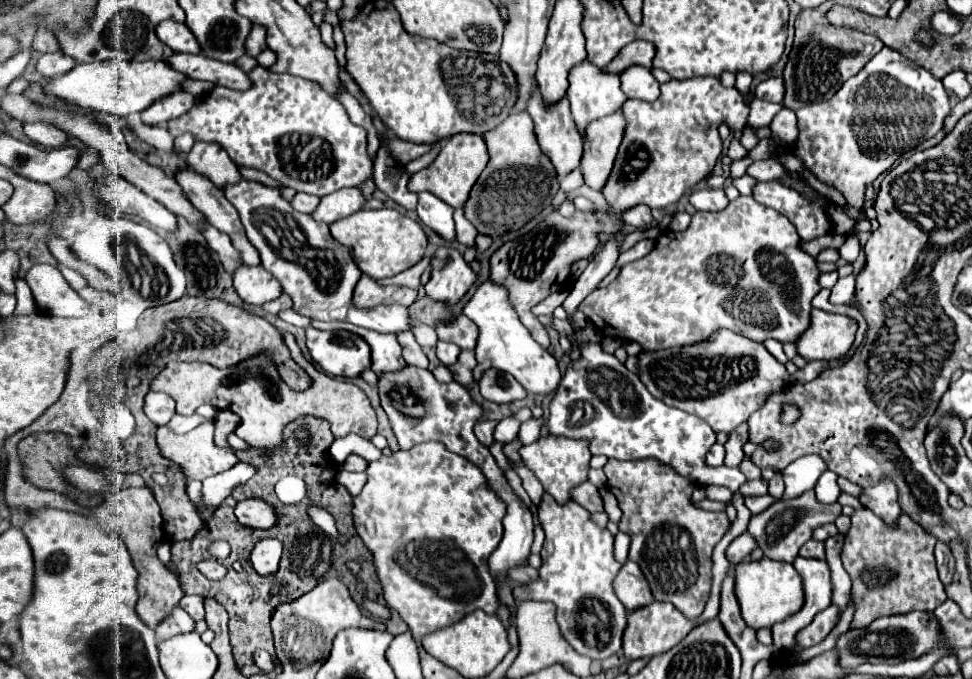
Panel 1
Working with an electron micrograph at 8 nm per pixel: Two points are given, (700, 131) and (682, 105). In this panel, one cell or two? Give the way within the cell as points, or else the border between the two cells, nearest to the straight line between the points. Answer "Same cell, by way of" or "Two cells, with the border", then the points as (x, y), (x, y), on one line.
Same cell, by way of (699, 116)

